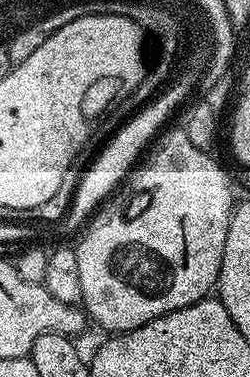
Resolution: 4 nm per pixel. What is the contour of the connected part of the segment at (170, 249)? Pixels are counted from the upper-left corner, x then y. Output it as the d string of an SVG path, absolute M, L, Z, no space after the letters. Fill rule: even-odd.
M175 129L175 131L164 130L158 143L159 148L152 153L151 160L148 163L145 163L146 161L140 162L131 171L126 182L95 211L89 226L82 232L82 234L84 233L83 240L77 243L75 247L77 270L79 276L81 276L82 310L89 316L90 322L92 319L97 326L104 327L107 333L132 331L157 317L161 317L165 313L176 311L177 309L185 309L185 305L193 305L197 301L208 298L219 281L219 270L221 269L223 254L225 253L225 237L229 233L229 221L233 210L231 179L227 176L226 169L211 156L211 153L197 149L197 145L193 145L193 141L189 141L189 137L182 129Z

